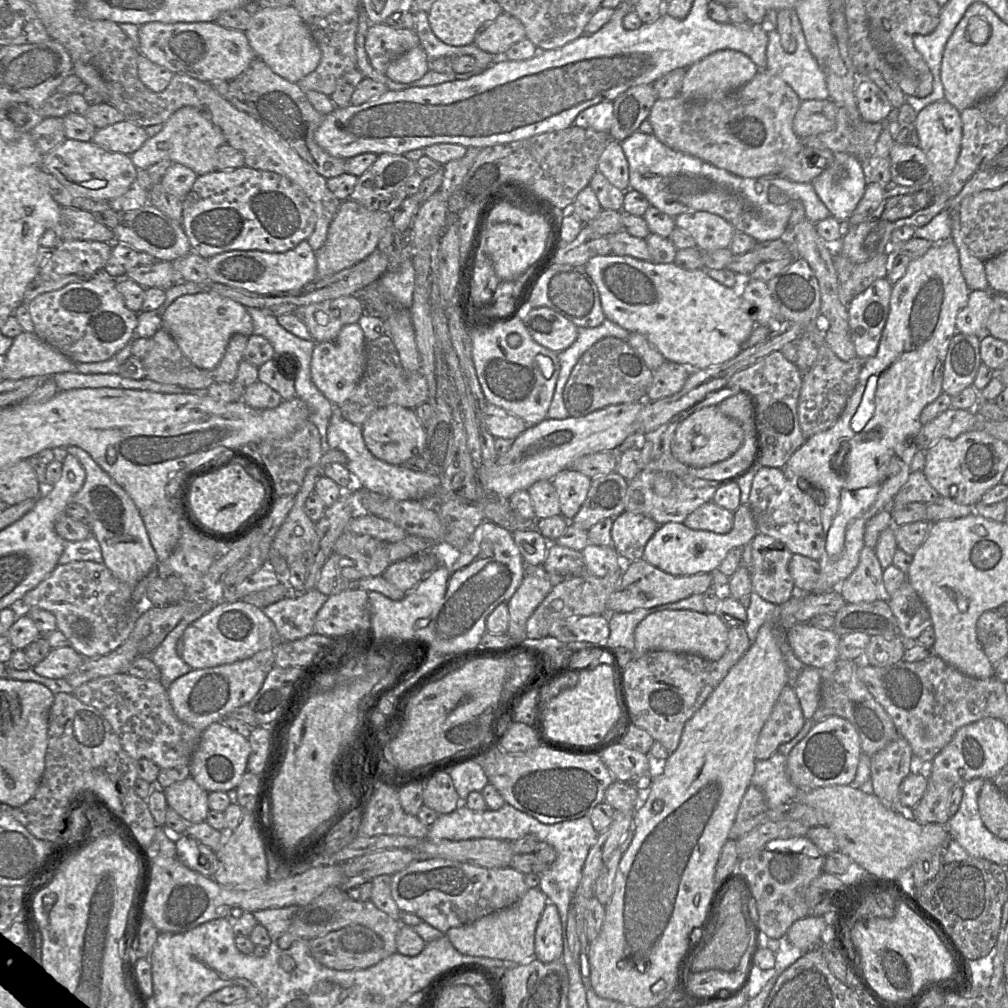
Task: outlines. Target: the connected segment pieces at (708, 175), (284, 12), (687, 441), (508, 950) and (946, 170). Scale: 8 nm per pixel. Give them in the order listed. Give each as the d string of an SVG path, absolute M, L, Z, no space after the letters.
M648 119L620 144L629 165L629 187L642 193L651 206L673 218L684 212L706 211L724 218L736 231L751 236L757 242L765 242L787 235L793 200L802 202L806 219L813 224L831 216L811 183L793 182L777 176L736 176L667 147L653 135Z
M263 8L251 15L245 35L256 57L282 78L297 83L312 73L320 63L321 50L297 9Z
M713 405L698 410L678 424L671 442L671 452L681 463L701 468L729 458L741 446L743 439L741 425Z
M528 888L517 902L488 914L472 923L450 928L445 935L456 950L464 955L508 960L522 964L534 960L535 929L548 903L547 896L538 888Z
M945 99L930 103L917 113L915 131L919 138L919 147L928 160L930 181L936 185L943 183L951 175L960 153L962 140L960 112Z

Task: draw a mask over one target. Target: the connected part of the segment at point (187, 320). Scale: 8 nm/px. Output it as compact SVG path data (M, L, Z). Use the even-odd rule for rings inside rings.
M200 292L176 298L163 312L162 327L196 367L213 369L221 361L234 334L253 334L253 320L245 306L217 293Z

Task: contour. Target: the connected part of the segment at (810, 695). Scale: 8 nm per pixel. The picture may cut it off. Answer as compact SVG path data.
M804 666L792 685L800 703L804 718L812 719L820 700L821 677L819 670Z

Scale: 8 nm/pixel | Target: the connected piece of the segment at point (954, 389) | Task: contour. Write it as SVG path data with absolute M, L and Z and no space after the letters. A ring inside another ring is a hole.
M956 332L944 361L943 392L954 396L972 386L981 364L980 337Z

